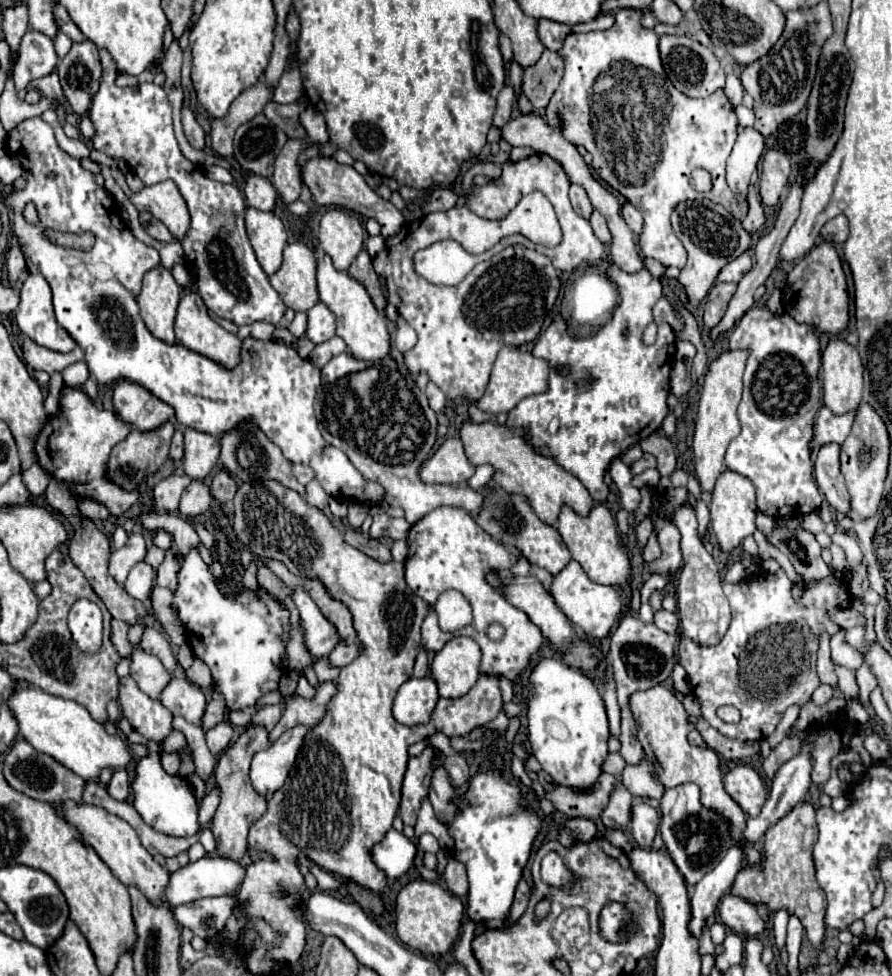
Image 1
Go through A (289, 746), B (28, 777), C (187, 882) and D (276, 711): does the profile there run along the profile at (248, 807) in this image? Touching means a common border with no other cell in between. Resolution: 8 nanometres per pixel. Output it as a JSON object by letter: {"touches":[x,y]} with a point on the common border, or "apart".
{"A":{"touches":[249,771]},"B":"apart","C":{"touches":[228,857]},"D":{"touches":[260,724]}}

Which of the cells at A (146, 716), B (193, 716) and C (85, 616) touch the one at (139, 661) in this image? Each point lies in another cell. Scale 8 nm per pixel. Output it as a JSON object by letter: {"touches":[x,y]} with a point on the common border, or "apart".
{"A":{"touches":[142,690]},"B":{"touches":[165,687]},"C":"apart"}

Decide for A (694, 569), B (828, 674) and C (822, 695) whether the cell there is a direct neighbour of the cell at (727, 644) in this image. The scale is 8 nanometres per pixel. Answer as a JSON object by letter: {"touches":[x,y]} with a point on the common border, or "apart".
{"A":{"touches":[727,629]},"B":{"touches":[816,653]},"C":{"touches":[815,689]}}

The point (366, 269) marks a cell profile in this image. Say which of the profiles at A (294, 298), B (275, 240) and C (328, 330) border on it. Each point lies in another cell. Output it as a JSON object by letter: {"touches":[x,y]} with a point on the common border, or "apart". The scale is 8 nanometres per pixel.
{"A":"apart","B":"apart","C":"apart"}

